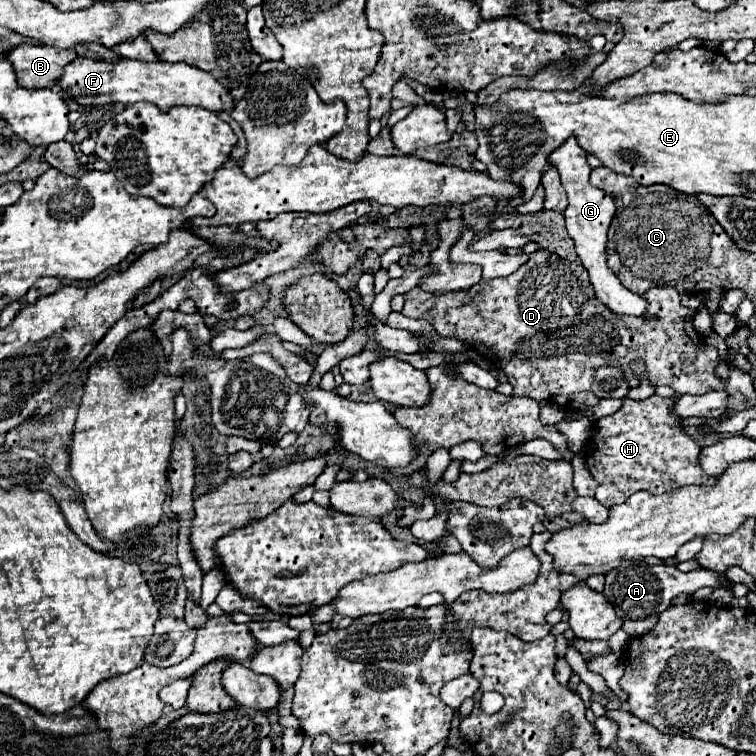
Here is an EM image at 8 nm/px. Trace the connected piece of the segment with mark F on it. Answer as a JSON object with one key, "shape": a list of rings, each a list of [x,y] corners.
{"shape":[[[76,58],[72,64],[66,66],[64,76],[60,78],[58,86],[70,92],[82,106],[110,106],[114,102],[122,104],[136,104],[136,102],[150,102],[156,104],[160,110],[168,112],[172,106],[204,106],[212,112],[232,110],[234,100],[230,92],[208,72],[192,68],[184,62],[168,64],[168,62],[138,62],[120,58],[118,64],[110,64],[104,60],[88,60]]]}

